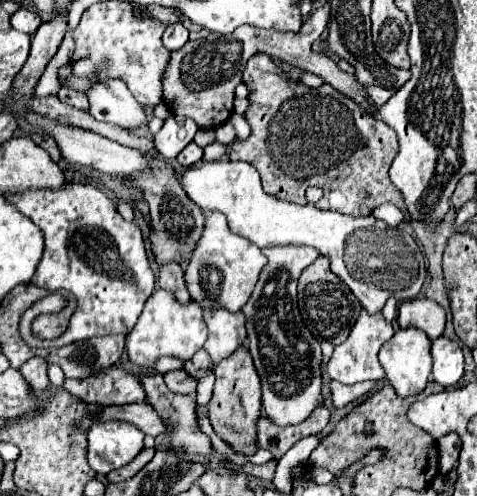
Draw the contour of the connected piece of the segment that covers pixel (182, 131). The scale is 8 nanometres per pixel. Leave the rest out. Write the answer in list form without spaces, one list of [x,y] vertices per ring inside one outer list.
[[[170,115],[164,127],[154,135],[156,151],[164,159],[176,159],[176,155],[194,139],[196,131],[198,131],[198,125],[192,119]]]

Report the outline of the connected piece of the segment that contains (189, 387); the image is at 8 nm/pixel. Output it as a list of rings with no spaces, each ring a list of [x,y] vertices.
[[[184,369],[168,371],[164,375],[164,381],[166,381],[168,389],[176,391],[176,393],[192,393],[192,391],[196,391],[196,379],[192,379]]]

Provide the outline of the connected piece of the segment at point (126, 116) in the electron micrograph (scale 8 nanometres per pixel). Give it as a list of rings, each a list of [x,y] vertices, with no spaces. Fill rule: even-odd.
[[[108,79],[106,83],[92,85],[88,99],[90,115],[98,121],[114,123],[128,131],[146,125],[144,105],[132,97],[120,79]]]

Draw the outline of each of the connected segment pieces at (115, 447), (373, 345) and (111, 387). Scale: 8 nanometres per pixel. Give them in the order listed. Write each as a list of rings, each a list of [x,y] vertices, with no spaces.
[[[96,421],[88,433],[88,463],[96,473],[128,465],[144,449],[144,433],[124,421]]]
[[[362,309],[356,325],[352,327],[348,339],[340,345],[334,347],[332,359],[326,367],[328,375],[332,379],[340,379],[342,383],[356,383],[356,379],[382,379],[384,377],[384,369],[378,361],[378,351],[380,347],[394,335],[394,327],[382,317],[382,313],[368,313],[366,309]]]
[[[108,367],[84,379],[64,379],[62,389],[74,397],[102,405],[126,405],[146,399],[138,377],[118,367]]]

